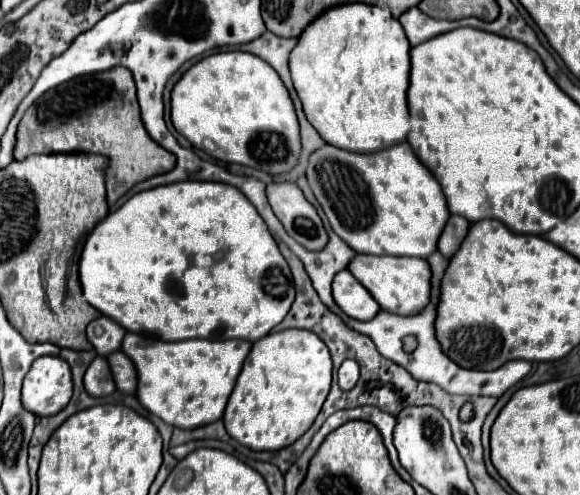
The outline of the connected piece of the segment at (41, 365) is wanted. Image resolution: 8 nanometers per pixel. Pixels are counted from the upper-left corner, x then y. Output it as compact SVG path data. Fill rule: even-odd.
M40 357L22 383L22 405L38 417L56 415L72 397L70 367L60 357Z

